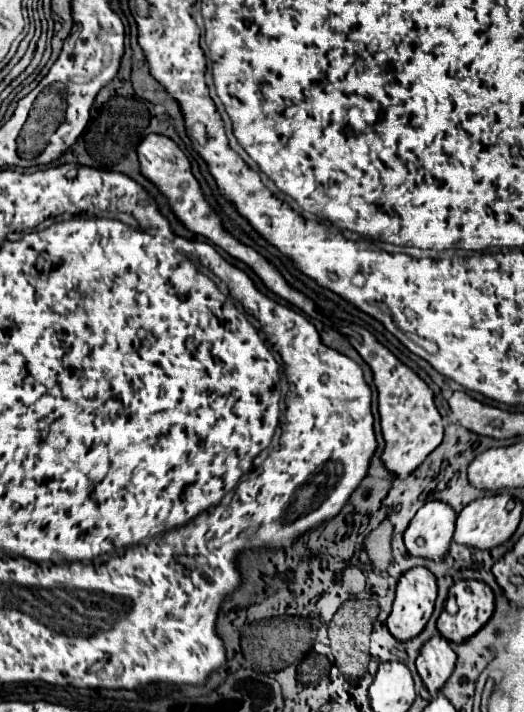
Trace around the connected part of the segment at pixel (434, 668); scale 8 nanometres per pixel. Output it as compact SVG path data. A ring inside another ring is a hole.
M440 635L432 637L422 647L416 659L416 671L422 677L422 683L430 695L438 693L444 687L448 675L454 669L454 663L456 663L456 653L452 651L452 645L446 643L446 639L440 639Z

